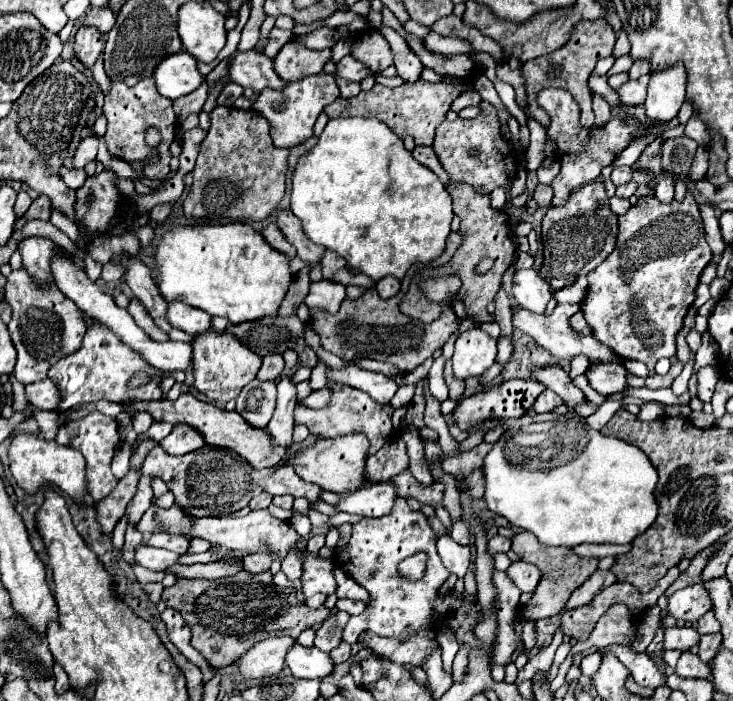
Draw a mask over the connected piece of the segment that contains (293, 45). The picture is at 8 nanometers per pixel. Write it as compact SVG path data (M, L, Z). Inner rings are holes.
M287 42L273 58L273 64L285 82L297 82L305 76L319 74L329 58L331 50L309 50L297 42Z

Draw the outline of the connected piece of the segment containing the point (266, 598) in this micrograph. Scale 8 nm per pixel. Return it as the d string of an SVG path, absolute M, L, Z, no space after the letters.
M245 570L219 580L177 578L173 586L163 590L163 602L167 608L181 612L183 620L191 628L191 646L215 668L235 664L253 644L267 636L297 638L303 630L321 624L331 614L325 606L313 610L307 604L299 604L297 590L293 586L275 586L267 572L249 574Z

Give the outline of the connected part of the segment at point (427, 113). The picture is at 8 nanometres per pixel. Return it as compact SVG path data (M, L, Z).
M419 78L417 82L405 82L397 88L383 86L375 82L375 86L369 92L361 92L355 98L337 98L333 104L327 108L327 116L331 118L349 118L349 116L371 116L379 118L389 126L391 132L395 132L399 138L405 138L407 134L413 136L417 146L431 146L435 128L445 120L445 114L449 112L451 102L459 96L457 88L445 86L445 84L431 84Z

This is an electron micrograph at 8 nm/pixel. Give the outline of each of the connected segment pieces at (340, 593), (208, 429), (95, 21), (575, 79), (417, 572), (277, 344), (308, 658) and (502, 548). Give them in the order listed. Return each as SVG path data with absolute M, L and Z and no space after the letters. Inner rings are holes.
M335 566L335 580L337 580L335 594L339 599L352 595L352 599L357 598L357 600L363 600L365 604L369 604L369 592L365 592L365 588L361 588L357 582L353 582L351 576L341 566Z
M181 394L175 402L173 400L157 400L157 402L137 402L135 408L147 410L157 422L171 422L171 424L189 424L193 428L197 428L203 438L205 444L209 446L219 446L219 448L229 448L233 452L237 452L241 458L245 458L253 468L269 468L269 466L277 466L283 460L289 460L289 446L285 448L277 448L273 446L273 440L269 440L269 432L263 428L253 428L251 424L245 424L245 418L241 418L239 412L227 412L217 408L215 404L209 402L201 402L191 394Z
M105 6L105 8L91 8L91 12L87 12L83 24L97 26L99 32L107 34L113 28L113 24L115 24L115 14L111 12L109 6Z
M603 18L591 20L591 22L585 20L585 22L575 24L571 40L565 46L561 46L557 52L551 52L549 56L541 56L541 58L525 62L521 66L521 74L523 74L523 80L525 80L525 92L527 92L527 106L523 106L523 112L529 118L537 120L543 128L547 128L549 118L541 108L535 106L535 94L541 92L543 88L569 88L569 78L571 78L571 94L581 108L581 124L585 128L591 128L593 126L593 110L591 110L591 96L593 94L587 86L587 80L589 80L589 76L595 68L595 62L599 58L611 56L615 40L617 40L617 36L615 36L613 28L609 28L609 24Z
M420 552L415 556L409 556L407 560L403 560L399 564L399 572L411 580L417 580L421 578L421 574L424 574L426 568L427 556L425 553Z
M265 316L253 322L231 324L227 330L237 336L249 350L259 356L283 354L285 348L293 348L299 354L297 366L315 366L315 350L303 342L303 322L297 316Z
M295 644L287 658L287 668L297 678L325 678L333 672L335 664L327 652L321 652L319 648L303 648L301 644Z
M495 534L495 536L489 540L489 552L491 552L491 554L497 554L497 552L509 552L509 548L511 548L511 540L505 538L505 536Z

